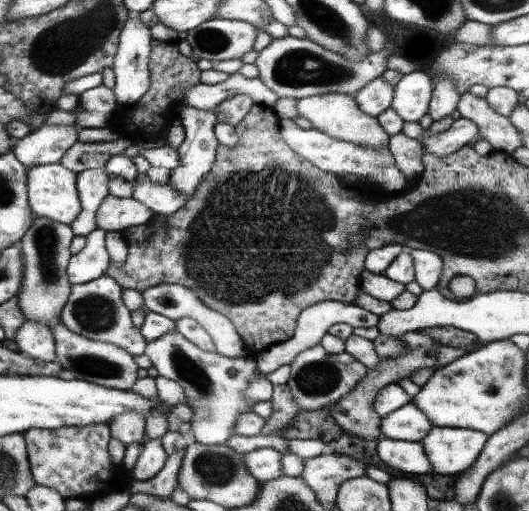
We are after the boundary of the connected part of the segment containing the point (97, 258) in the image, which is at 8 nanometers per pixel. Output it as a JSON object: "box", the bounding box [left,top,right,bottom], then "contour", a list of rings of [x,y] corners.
{"box":[67,229,111,284],"contour":[[[102,229],[87,235],[86,246],[77,255],[72,255],[67,266],[70,283],[85,284],[105,276],[111,265],[111,258],[105,244],[106,232]]]}

